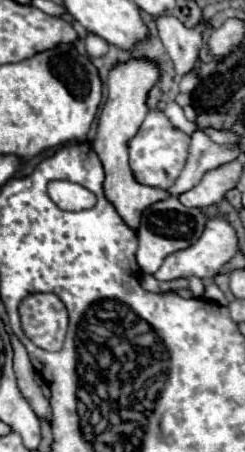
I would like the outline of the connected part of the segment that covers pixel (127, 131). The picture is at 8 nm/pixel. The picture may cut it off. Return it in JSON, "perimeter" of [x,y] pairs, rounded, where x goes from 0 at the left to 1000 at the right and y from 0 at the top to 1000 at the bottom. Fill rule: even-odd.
{"perimeter":[[[531,131],[522,139],[473,144],[441,170],[441,219],[433,219],[408,263],[400,263],[392,308],[376,312],[376,325],[424,369],[424,431],[465,454],[465,462],[498,480],[498,489],[547,511],[571,498],[580,467],[604,454],[661,445],[661,436],[686,436],[686,423],[669,423],[669,418],[612,418],[612,414],[563,409],[547,400],[547,387],[531,383],[531,365],[522,365],[522,338],[514,338],[514,312],[531,312],[531,303],[547,303],[547,294],[571,285],[571,277],[604,250],[596,210],[604,210],[612,192],[645,179],[645,170],[653,170],[653,157],[645,157],[637,139],[620,139],[620,135]]]}

